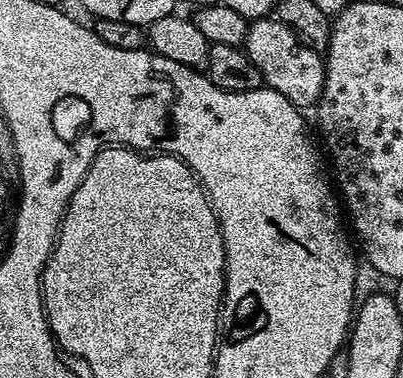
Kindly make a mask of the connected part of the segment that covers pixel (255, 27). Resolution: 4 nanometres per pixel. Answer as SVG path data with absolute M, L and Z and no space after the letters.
M272 16L250 20L243 48L251 63L259 67L262 82L279 91L279 95L283 95L283 99L290 101L295 108L312 110L320 101L325 82L324 56L304 45L283 22Z

